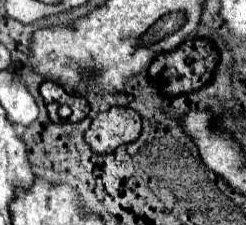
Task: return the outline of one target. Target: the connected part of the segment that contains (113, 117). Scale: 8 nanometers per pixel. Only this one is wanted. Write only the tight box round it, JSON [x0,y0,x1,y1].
[86,106,142,154]

